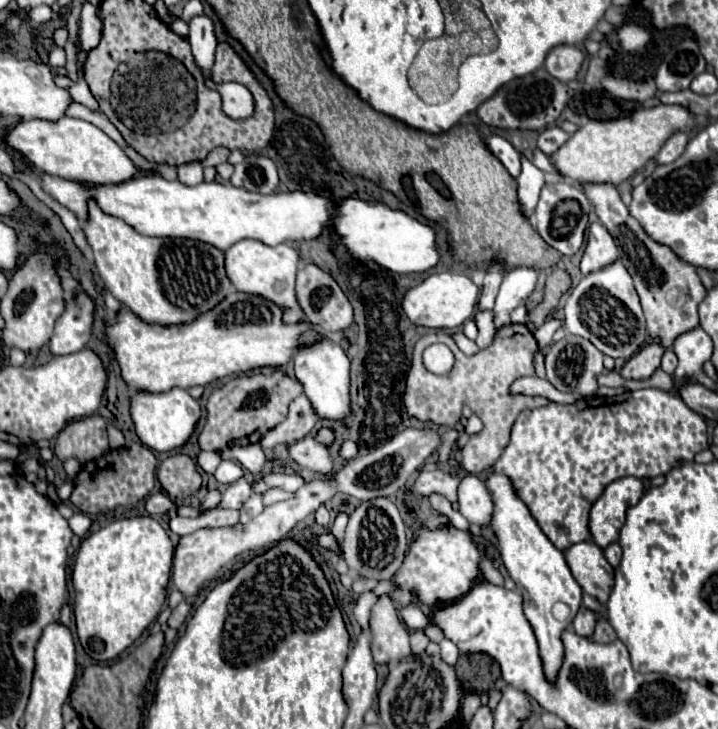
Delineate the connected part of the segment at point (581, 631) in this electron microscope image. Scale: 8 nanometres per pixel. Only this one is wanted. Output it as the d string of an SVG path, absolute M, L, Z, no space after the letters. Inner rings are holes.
M581 606L579 612L577 612L577 616L573 618L573 624L571 624L571 626L573 626L573 630L575 630L579 636L589 638L589 636L593 634L593 630L595 630L595 622L597 622L597 618L599 618L597 612L593 612L593 610Z

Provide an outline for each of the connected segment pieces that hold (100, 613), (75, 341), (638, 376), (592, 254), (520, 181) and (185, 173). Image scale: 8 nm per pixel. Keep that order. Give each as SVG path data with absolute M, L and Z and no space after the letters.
M149 516L115 520L83 540L79 554L75 558L73 576L71 576L73 588L75 588L73 612L77 620L79 642L93 660L105 662L105 660L117 658L147 630L149 624L157 620L159 610L167 600L165 588L171 576L171 566L173 566L171 538L163 530L163 526Z
M85 292L67 298L65 312L57 320L55 332L49 338L49 352L53 356L73 354L85 348L91 338L93 300Z
M649 338L645 346L637 354L633 354L631 360L623 366L621 374L633 380L647 380L659 368L663 354L665 354L665 348L661 346L659 338Z
M593 222L587 234L587 246L581 258L581 272L589 274L593 270L601 270L609 262L617 260L617 246L609 230L601 222Z
M521 156L523 160L523 170L517 178L517 198L519 198L519 206L521 206L521 214L529 220L535 212L537 200L539 200L539 192L541 186L545 184L545 174L535 168L525 156Z
M195 161L195 165L183 164L178 167L178 180L188 186L194 186L204 181L201 162Z

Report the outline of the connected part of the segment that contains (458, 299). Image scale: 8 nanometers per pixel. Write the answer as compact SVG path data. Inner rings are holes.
M441 272L431 274L425 282L419 286L407 290L403 300L403 310L409 316L409 320L417 326L429 326L429 328L457 328L465 320L469 320L475 312L477 300L479 300L479 288L471 278L459 272Z

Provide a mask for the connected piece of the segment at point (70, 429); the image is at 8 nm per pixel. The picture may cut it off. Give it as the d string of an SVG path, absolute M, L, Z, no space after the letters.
M87 416L69 422L55 442L55 456L65 462L69 458L79 460L81 466L99 458L109 450L107 444L107 420L101 416Z

